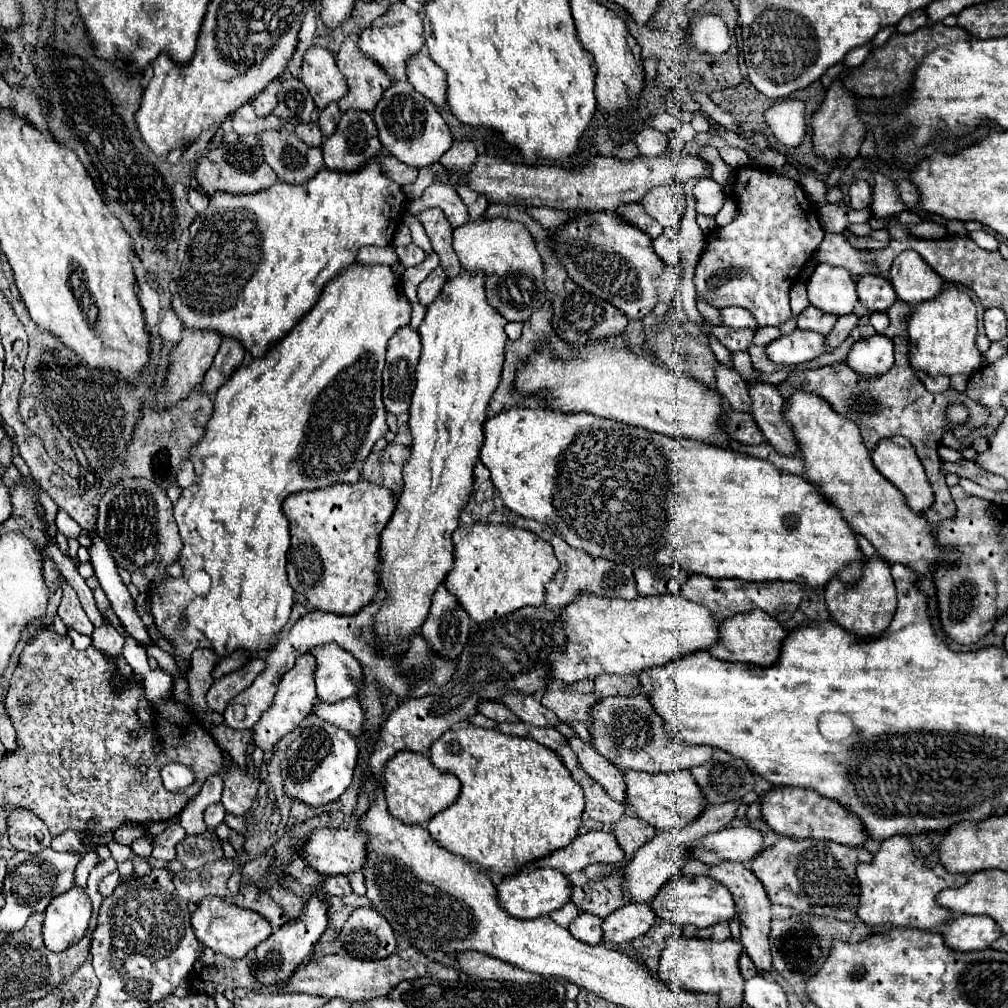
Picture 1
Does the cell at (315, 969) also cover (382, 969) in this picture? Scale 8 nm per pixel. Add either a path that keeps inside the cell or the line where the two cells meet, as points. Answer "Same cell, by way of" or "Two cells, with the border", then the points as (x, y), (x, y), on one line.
Same cell, by way of (336, 985), (378, 965)

